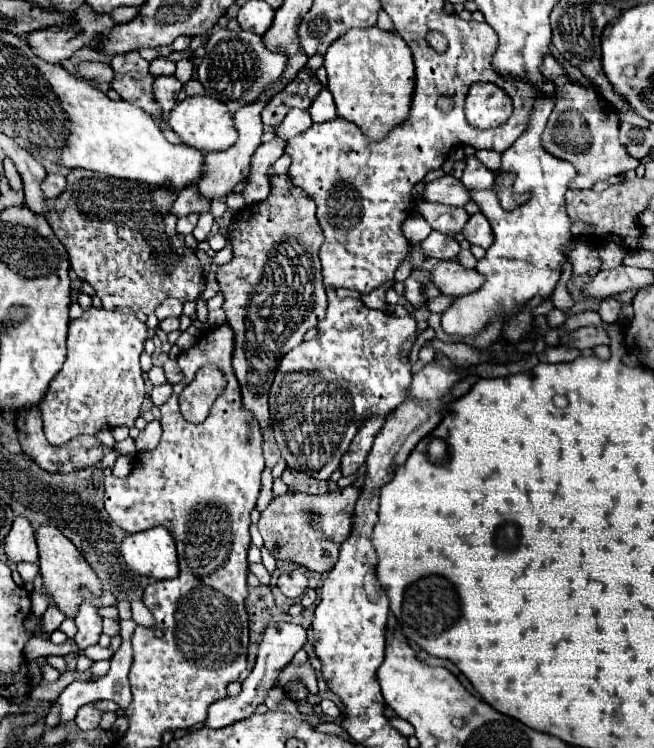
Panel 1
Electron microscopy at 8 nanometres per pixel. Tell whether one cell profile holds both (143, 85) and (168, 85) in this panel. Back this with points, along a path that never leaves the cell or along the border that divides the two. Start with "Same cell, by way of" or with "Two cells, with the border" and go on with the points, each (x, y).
Two cells, with the border (156, 76), (153, 90), (154, 97), (156, 103), (159, 104), (159, 106), (163, 109), (164, 115), (167, 116)

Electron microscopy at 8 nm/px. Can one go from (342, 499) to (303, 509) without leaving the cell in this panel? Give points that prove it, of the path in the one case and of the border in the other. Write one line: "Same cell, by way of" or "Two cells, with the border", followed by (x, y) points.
Same cell, by way of (322, 504)

